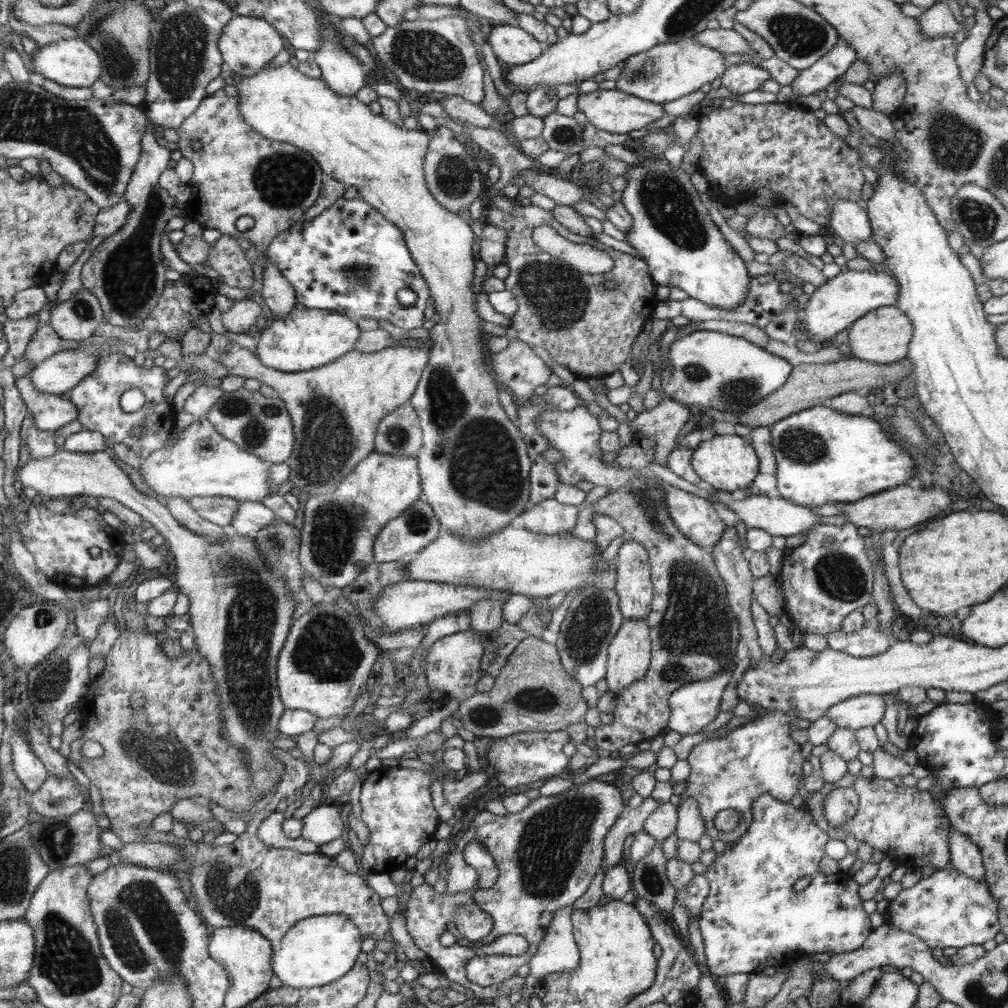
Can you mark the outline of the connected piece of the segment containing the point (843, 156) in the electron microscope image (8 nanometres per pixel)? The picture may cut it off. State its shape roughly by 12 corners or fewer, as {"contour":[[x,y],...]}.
{"contour":[[738,102],[698,116],[727,206],[760,186],[828,226],[862,154],[822,115]]}

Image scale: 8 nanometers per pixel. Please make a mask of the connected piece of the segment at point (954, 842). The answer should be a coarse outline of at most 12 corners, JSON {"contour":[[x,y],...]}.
{"contour":[[950,823],[949,864],[986,882],[978,846]]}

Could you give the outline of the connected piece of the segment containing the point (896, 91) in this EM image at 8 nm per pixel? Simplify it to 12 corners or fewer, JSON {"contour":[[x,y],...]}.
{"contour":[[900,72],[881,78],[872,90],[874,109],[893,115],[907,96]]}

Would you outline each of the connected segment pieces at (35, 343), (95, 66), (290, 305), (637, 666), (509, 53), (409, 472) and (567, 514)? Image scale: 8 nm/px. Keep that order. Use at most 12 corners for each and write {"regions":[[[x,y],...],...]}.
{"regions":[[[48,323],[40,324],[22,360],[33,370],[63,348],[64,339]],[[82,38],[39,46],[31,62],[62,86],[90,87],[100,54]],[[266,260],[262,296],[271,317],[296,308],[294,287]],[[625,618],[607,649],[614,693],[651,668],[651,625]],[[496,24],[487,38],[497,60],[535,61],[538,39],[514,24]],[[372,453],[304,504],[299,561],[326,589],[374,563],[423,495],[419,459]],[[546,498],[518,525],[536,534],[573,532],[580,507]]]}

